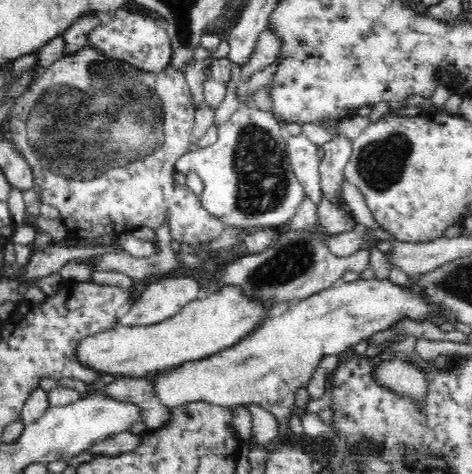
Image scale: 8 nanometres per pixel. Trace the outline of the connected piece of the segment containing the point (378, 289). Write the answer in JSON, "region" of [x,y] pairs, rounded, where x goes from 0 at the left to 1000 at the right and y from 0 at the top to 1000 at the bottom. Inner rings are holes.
{"region":[[[826,584],[811,593],[797,586],[782,591],[761,586],[739,597],[720,595],[703,608],[680,610],[678,616],[663,618],[644,633],[623,635],[606,648],[578,650],[538,700],[472,741],[424,759],[390,764],[350,783],[311,789],[311,797],[320,802],[339,852],[352,861],[377,861],[398,852],[400,846],[415,844],[487,861],[544,852],[585,880],[589,888],[585,922],[589,920],[593,928],[610,928],[621,916],[608,895],[625,861],[623,831],[631,819],[653,810],[684,751],[739,745],[765,717],[780,717],[801,700],[826,696],[856,669],[903,677],[909,662],[934,662],[964,675],[953,658],[943,662],[922,635],[905,624],[905,616],[896,616],[896,601],[888,599],[888,589],[881,584],[864,584],[860,608],[826,595]]]}

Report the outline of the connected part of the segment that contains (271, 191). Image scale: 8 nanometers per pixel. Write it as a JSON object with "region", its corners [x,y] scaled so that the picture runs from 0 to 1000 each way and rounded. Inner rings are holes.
{"region":[[[513,217],[487,251],[460,270],[460,295],[447,306],[426,306],[419,316],[400,319],[381,329],[371,348],[377,361],[413,363],[428,380],[430,397],[419,403],[424,435],[441,445],[451,460],[483,477],[534,481],[534,477],[570,477],[578,481],[591,473],[606,473],[627,451],[646,403],[631,376],[619,363],[608,335],[606,293],[593,285],[597,257],[578,243],[576,234],[544,230],[536,217]]]}

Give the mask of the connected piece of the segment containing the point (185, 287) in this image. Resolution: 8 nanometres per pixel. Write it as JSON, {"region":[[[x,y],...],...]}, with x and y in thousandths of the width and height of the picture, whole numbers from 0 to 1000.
{"region":[[[371,576],[311,595],[297,631],[256,656],[252,686],[326,686],[356,675],[398,637],[424,629],[428,603],[407,584]]]}

